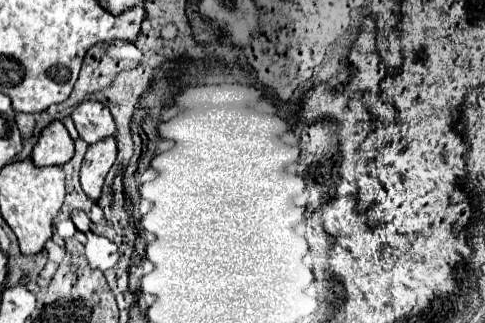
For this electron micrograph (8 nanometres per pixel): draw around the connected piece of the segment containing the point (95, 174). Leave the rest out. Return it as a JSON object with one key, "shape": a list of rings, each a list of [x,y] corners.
{"shape":[[[114,137],[102,139],[102,141],[88,147],[88,151],[84,155],[84,161],[82,161],[82,169],[80,169],[80,183],[82,183],[84,193],[92,201],[98,201],[104,177],[110,171],[114,159],[116,159]]]}

